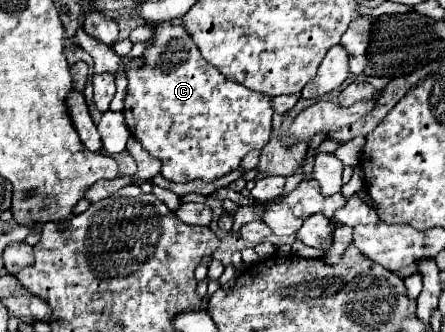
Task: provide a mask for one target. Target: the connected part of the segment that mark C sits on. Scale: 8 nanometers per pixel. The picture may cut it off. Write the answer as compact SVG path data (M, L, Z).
M164 21L164 23L154 23L152 29L154 29L154 35L152 35L152 39L146 41L148 49L144 51L144 55L138 57L138 59L132 59L132 63L126 67L126 75L128 75L128 93L126 93L126 101L124 101L124 119L126 119L126 125L128 125L130 133L132 133L132 137L138 139L142 143L142 147L150 155L154 155L156 159L162 161L162 175L168 181L188 183L188 181L194 181L194 179L202 179L202 181L212 183L212 181L228 175L230 171L238 169L240 167L240 161L244 159L244 155L248 151L262 149L268 143L270 131L272 131L272 113L274 113L274 109L272 109L272 97L262 95L258 91L252 91L252 89L248 89L248 87L244 87L240 83L234 83L230 79L226 79L222 73L218 73L218 69L214 65L210 65L210 63L206 63L202 59L202 55L198 53L196 43L190 39L188 31L182 25L172 25L170 21Z

